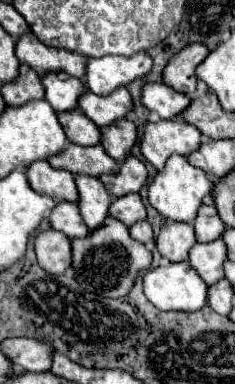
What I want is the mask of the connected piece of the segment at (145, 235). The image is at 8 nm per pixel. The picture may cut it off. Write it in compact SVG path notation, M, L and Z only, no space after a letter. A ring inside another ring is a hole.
M139 221L139 223L135 223L133 227L129 227L129 233L131 233L133 239L137 239L137 241L141 241L141 243L147 243L147 245L151 245L151 243L155 241L155 235L153 235L153 229L151 229L149 221Z

